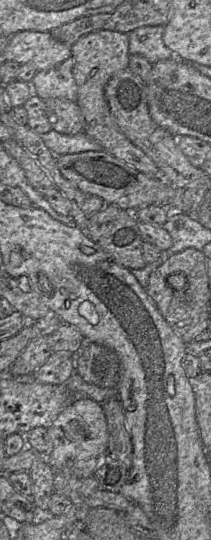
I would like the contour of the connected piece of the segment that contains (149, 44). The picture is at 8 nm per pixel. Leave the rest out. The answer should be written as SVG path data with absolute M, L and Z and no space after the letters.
M143 26L128 33L129 54L141 55L152 65L174 53L163 42L164 26Z

